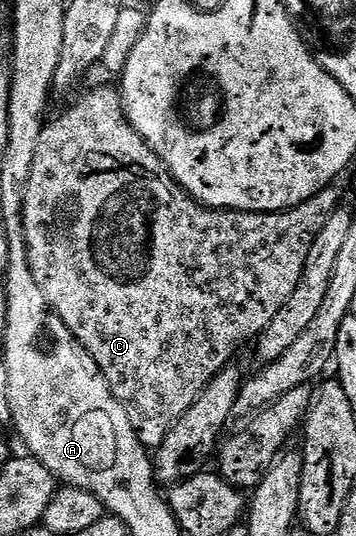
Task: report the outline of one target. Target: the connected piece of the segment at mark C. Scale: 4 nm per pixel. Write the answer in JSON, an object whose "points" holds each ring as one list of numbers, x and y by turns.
{"points":[[98,86,95,90,90,90,63,118,58,118,51,121,40,132,40,140,36,140,36,157,32,159,32,176,28,176,28,192,24,192,24,212,22,219,24,220,24,232,26,233,26,247,28,248,28,260,32,268,32,276,36,276,36,284,40,284,40,288,44,292,44,296,48,300,50,309,58,315,58,319,69,328,72,336,79,342,80,345,92,356,92,360,96,360,96,364,100,368,100,372,108,380,112,396,116,396,116,400,128,412,128,416,132,419,132,428,136,432,136,436,142,442,142,445,147,448,157,448,160,444,164,444,164,436,168,436,168,432,172,428,172,424,176,424,176,420,180,420,180,416,184,416,184,412,188,412,188,408,192,408,192,404,198,397,201,396,204,387,218,375,221,370,227,369,231,365,230,362,234,358,234,353,241,348,245,342,253,343,259,334,263,334,268,328,268,324,272,324,272,319,276,317,276,312,280,312,280,308,284,308,284,304,288,300,288,296,292,296,292,292,296,292,296,284,300,284,300,280,304,276,304,264,308,260,308,251,312,249,312,244,316,240,316,236,320,236,320,228,324,228,324,224,328,224,328,220,334,211,339,209,338,194,334,188,327,188,316,196,312,196,307,202,301,202,298,206,293,206,291,210,275,210,272,214,254,214,251,210,211,210,195,200,189,192,182,187,177,179,170,175,170,169,160,160,160,156,156,156,154,147,149,146,145,140,136,132,136,128,126,119,126,109,122,106,122,95,117,89,114,90,110,86]]}

